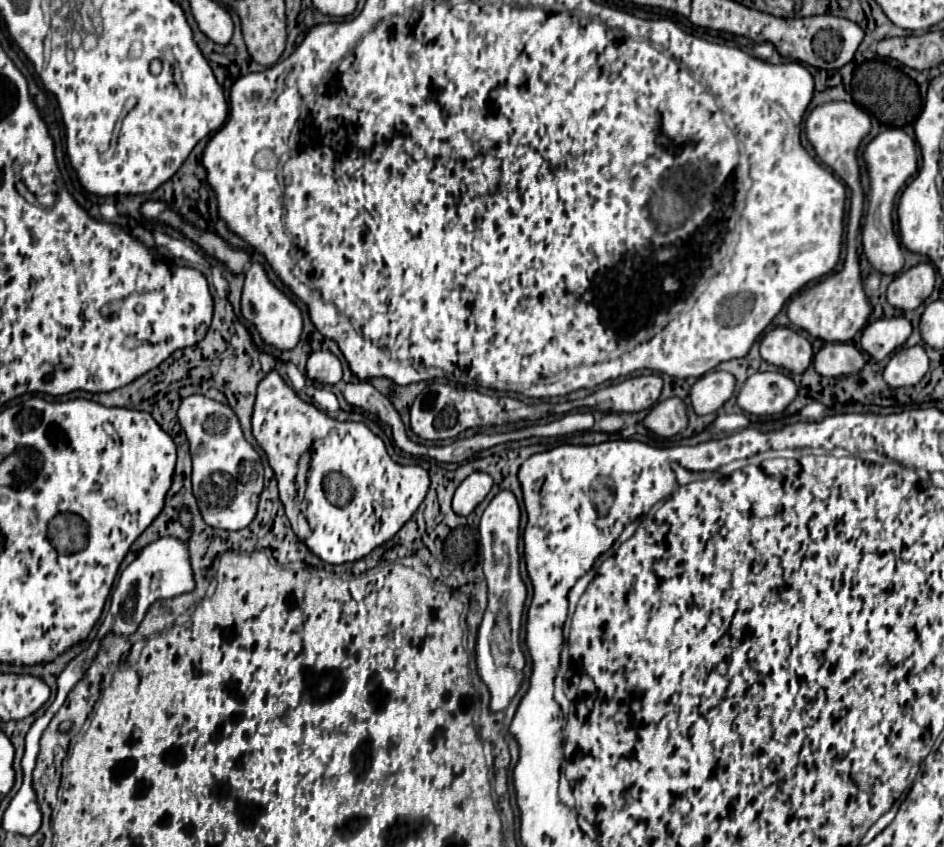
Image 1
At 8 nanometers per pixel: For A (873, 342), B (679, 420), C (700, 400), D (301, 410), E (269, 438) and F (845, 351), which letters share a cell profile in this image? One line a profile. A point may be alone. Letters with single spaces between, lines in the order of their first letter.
A
B
C
D E
F

